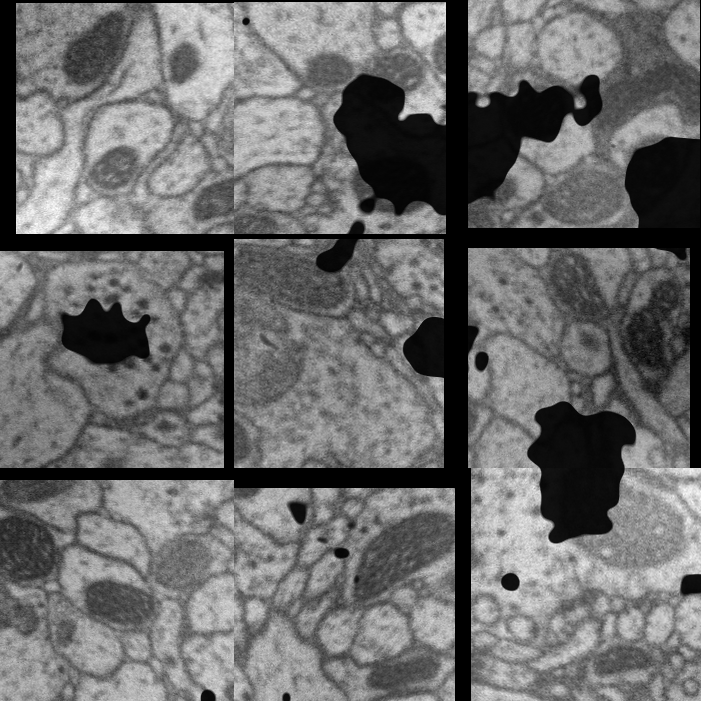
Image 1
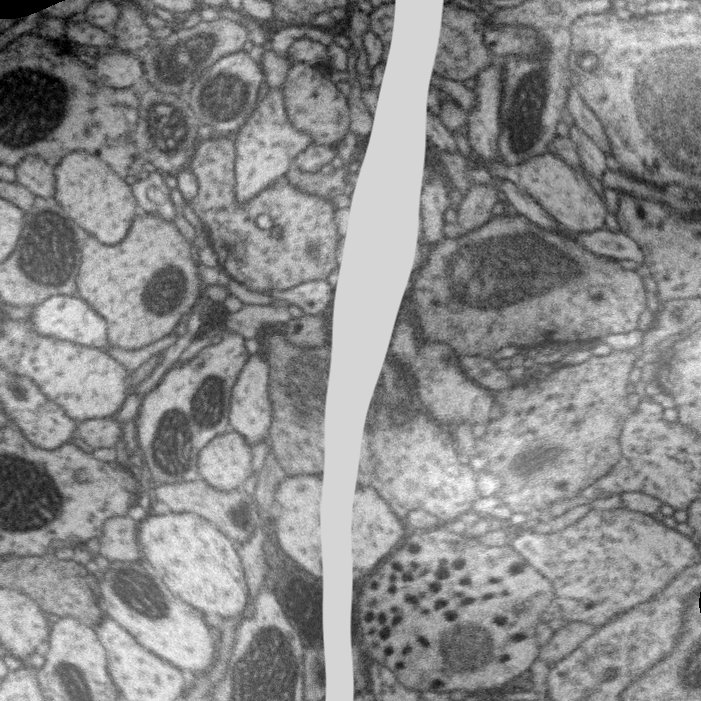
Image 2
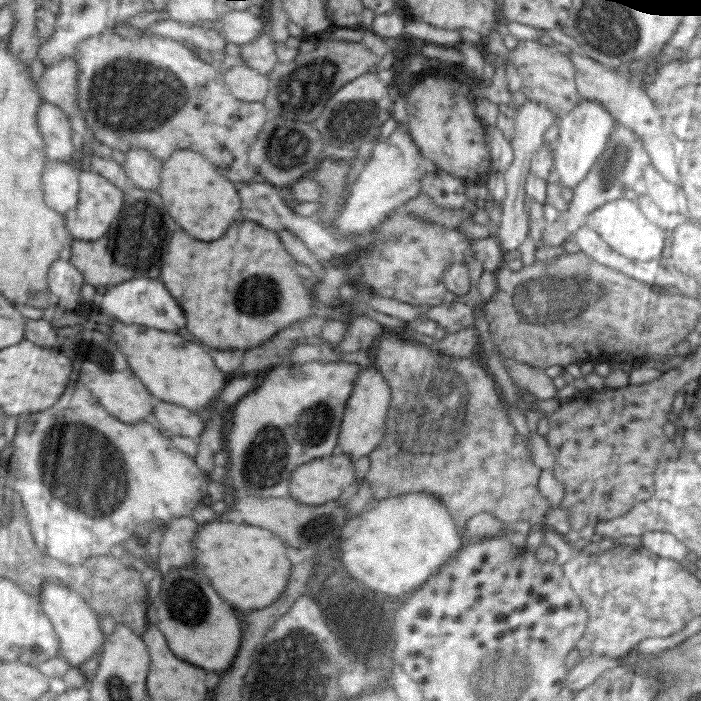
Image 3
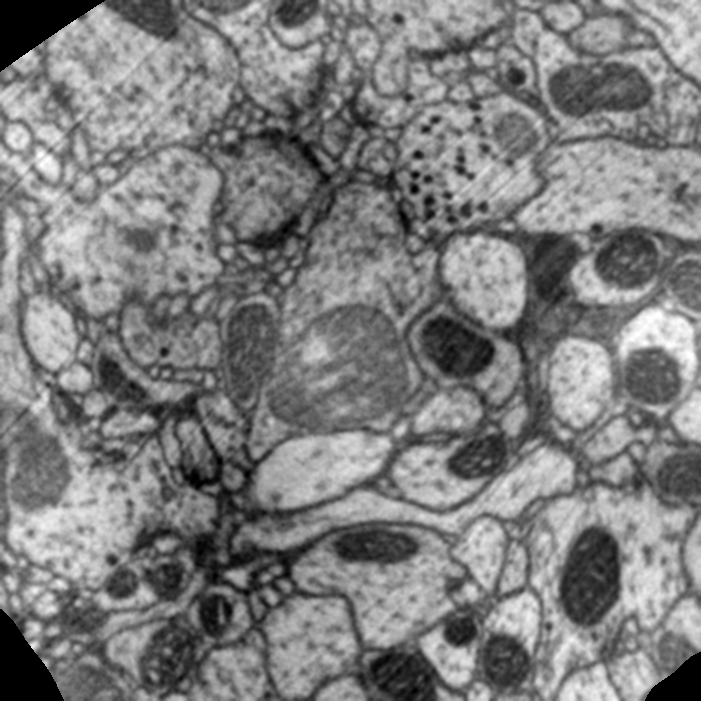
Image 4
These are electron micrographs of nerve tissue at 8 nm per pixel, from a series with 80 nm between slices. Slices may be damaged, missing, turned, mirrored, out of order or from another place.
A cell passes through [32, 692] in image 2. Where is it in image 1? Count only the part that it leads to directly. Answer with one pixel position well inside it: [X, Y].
[138, 700]

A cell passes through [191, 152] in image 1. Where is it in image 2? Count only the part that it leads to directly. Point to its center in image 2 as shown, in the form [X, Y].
[225, 463]

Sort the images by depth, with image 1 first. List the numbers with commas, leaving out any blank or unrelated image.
1, 4, 3, 2

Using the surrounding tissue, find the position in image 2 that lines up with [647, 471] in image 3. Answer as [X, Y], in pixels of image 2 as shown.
[607, 436]

